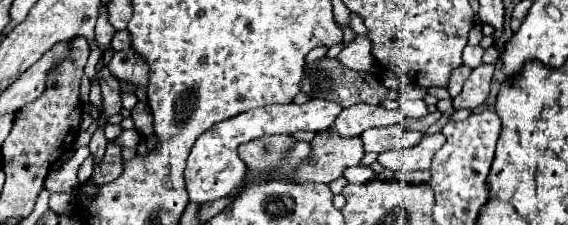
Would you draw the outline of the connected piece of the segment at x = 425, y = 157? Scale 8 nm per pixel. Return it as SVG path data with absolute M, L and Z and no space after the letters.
M439 131L435 135L423 135L423 139L419 141L419 145L409 147L409 149L393 149L393 151L385 151L377 157L377 161L387 167L393 169L397 173L411 173L414 171L427 171L431 165L433 155L437 153L437 149L441 149L445 143L445 135Z

